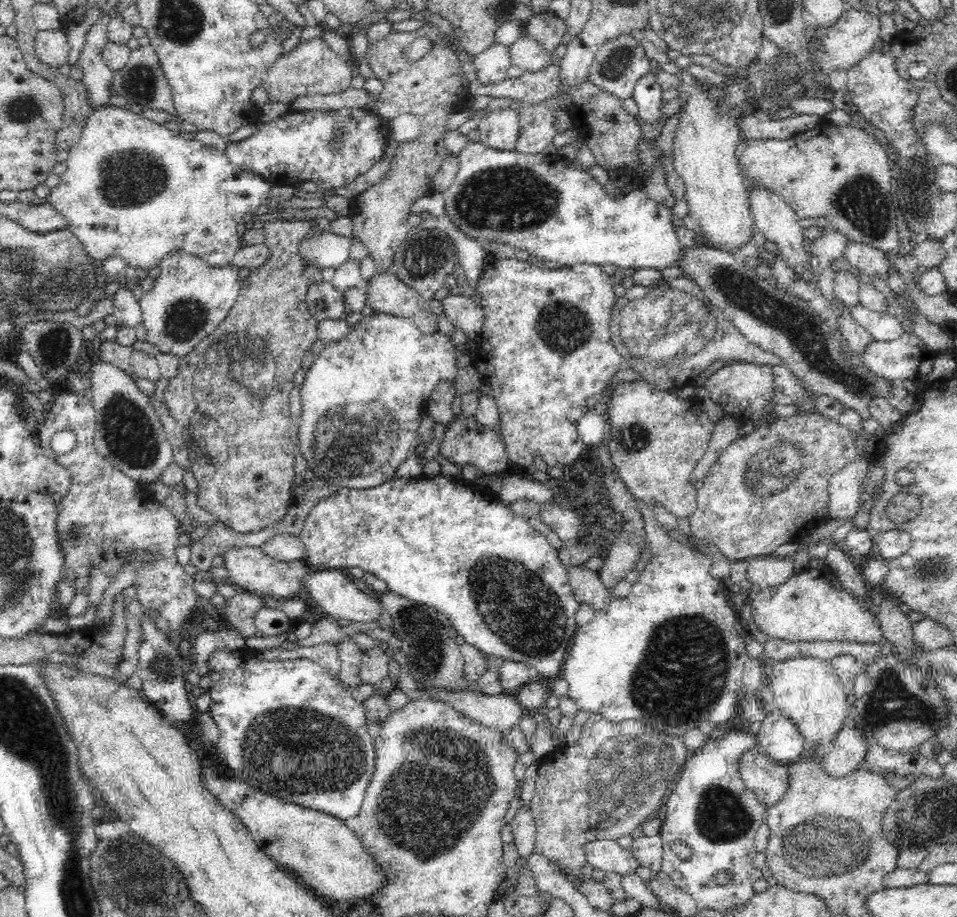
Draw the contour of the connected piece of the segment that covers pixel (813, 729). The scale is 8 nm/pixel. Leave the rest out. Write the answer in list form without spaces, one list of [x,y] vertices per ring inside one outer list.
[[[796,656],[783,661],[773,662],[768,669],[770,676],[770,690],[775,697],[776,709],[780,715],[784,715],[798,727],[798,732],[809,747],[819,747],[828,744],[832,746],[832,742],[840,733],[843,726],[849,722],[851,713],[851,700],[845,693],[845,688],[839,680],[839,676],[834,672],[832,665],[825,660],[819,658],[806,658],[805,656]]]

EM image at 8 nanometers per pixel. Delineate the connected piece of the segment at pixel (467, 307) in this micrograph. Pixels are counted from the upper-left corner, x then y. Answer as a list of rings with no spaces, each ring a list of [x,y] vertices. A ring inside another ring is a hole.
[[[449,295],[442,302],[445,318],[468,334],[468,338],[480,334],[484,326],[485,312],[473,301],[473,298]]]

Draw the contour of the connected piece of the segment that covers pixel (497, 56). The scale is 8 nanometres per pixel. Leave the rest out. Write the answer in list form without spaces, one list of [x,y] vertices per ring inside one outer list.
[[[490,42],[487,49],[473,57],[477,79],[481,84],[496,84],[507,78],[507,69],[512,65],[509,48]]]

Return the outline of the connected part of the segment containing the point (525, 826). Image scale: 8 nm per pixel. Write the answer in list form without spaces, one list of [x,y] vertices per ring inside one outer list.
[[[522,804],[511,821],[511,827],[514,835],[513,844],[520,854],[520,859],[525,861],[530,854],[534,854],[537,830],[531,809]]]

